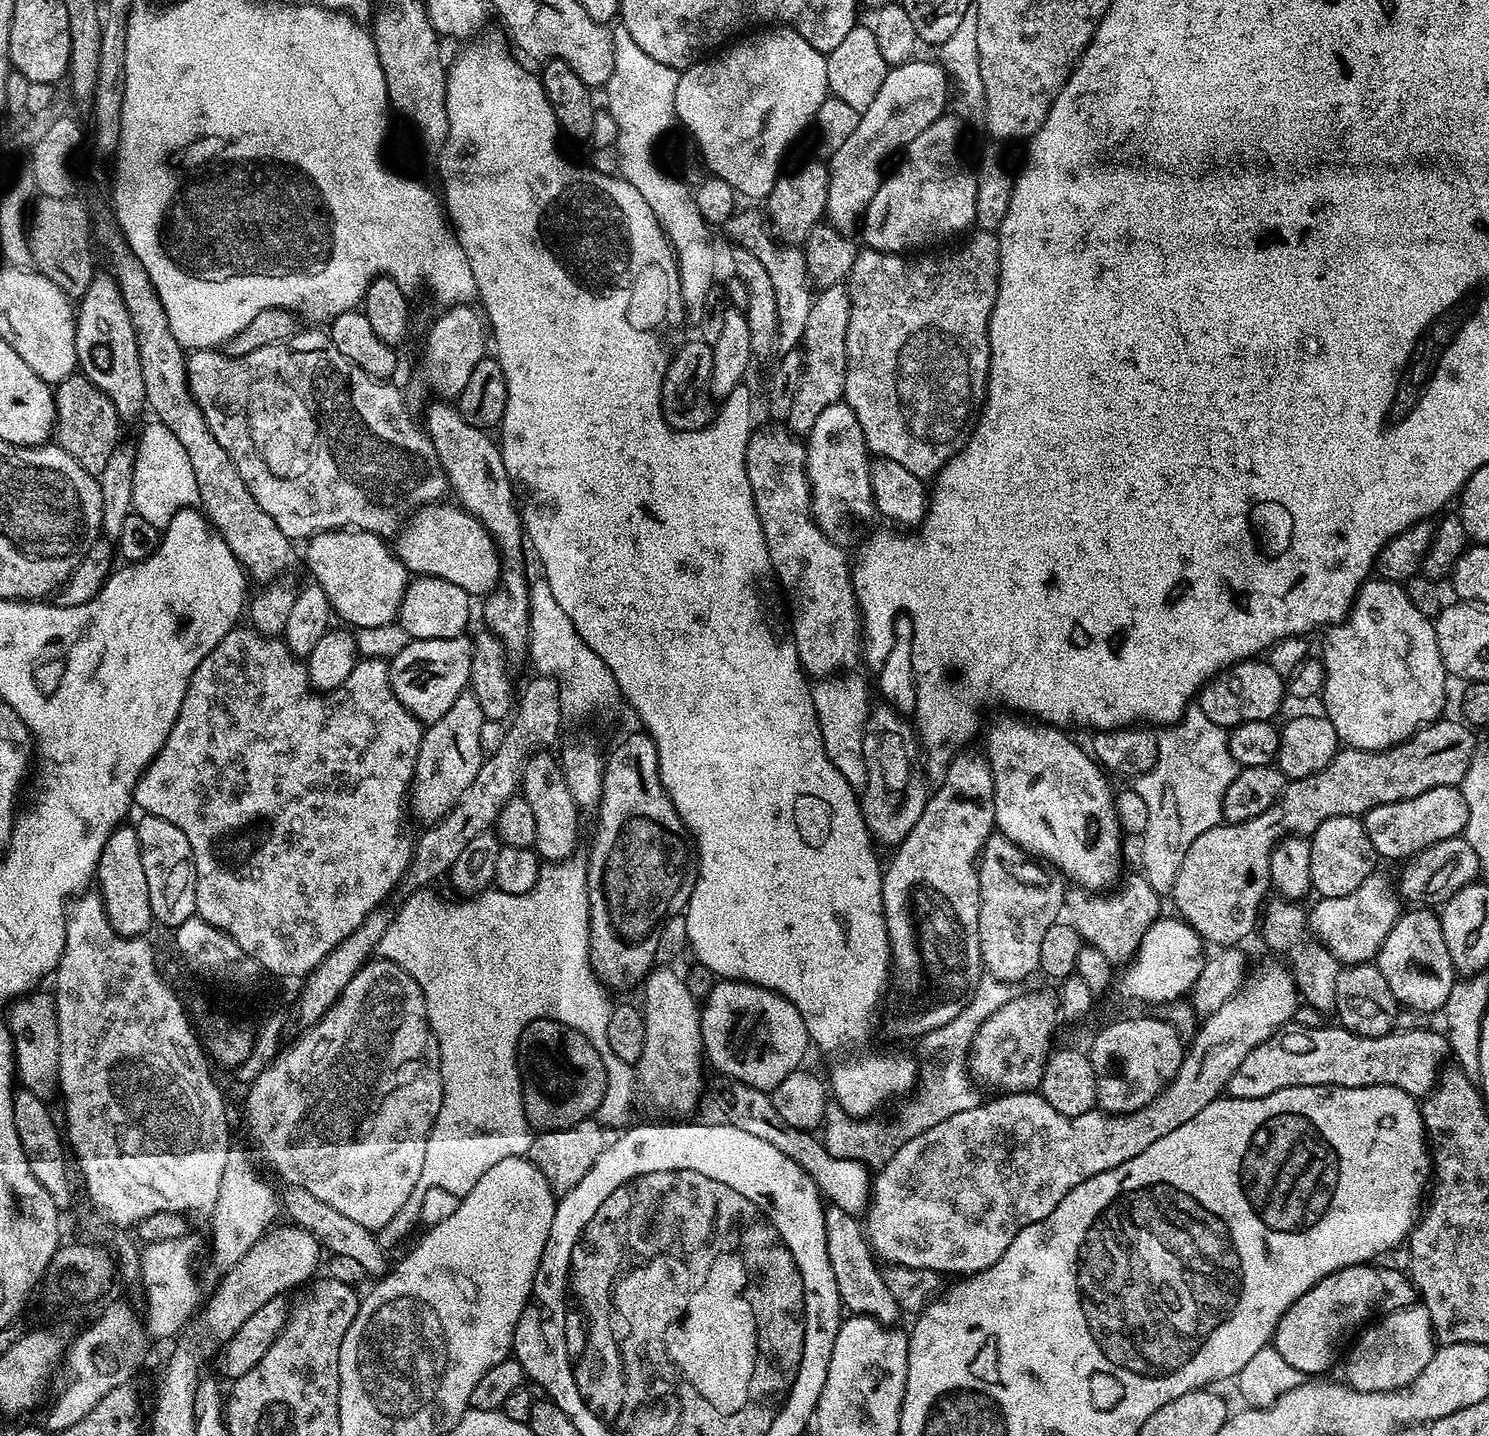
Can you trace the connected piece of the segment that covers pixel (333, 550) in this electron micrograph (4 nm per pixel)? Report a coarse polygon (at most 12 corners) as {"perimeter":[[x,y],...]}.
{"perimeter":[[319,532],[304,560],[353,629],[399,617],[410,573],[385,537]]}

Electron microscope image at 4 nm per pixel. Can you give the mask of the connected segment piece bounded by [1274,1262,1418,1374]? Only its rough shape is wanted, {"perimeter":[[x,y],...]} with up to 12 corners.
{"perimeter":[[1369,1262],[1319,1280],[1278,1322],[1275,1348],[1324,1372],[1377,1314],[1417,1303],[1407,1271]]}

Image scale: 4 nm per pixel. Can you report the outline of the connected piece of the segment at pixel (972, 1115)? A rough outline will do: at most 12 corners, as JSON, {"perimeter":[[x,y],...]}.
{"perimeter":[[1262,965],[1142,1110],[985,1099],[911,1138],[866,1213],[888,1266],[984,1272],[1074,1186],[1221,1099],[1295,1017]]}

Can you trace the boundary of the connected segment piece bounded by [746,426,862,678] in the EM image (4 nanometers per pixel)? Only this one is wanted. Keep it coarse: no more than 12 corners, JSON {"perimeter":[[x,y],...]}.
{"perimeter":[[753,431],[746,470],[800,666],[862,660],[850,556],[816,525],[807,447]]}

